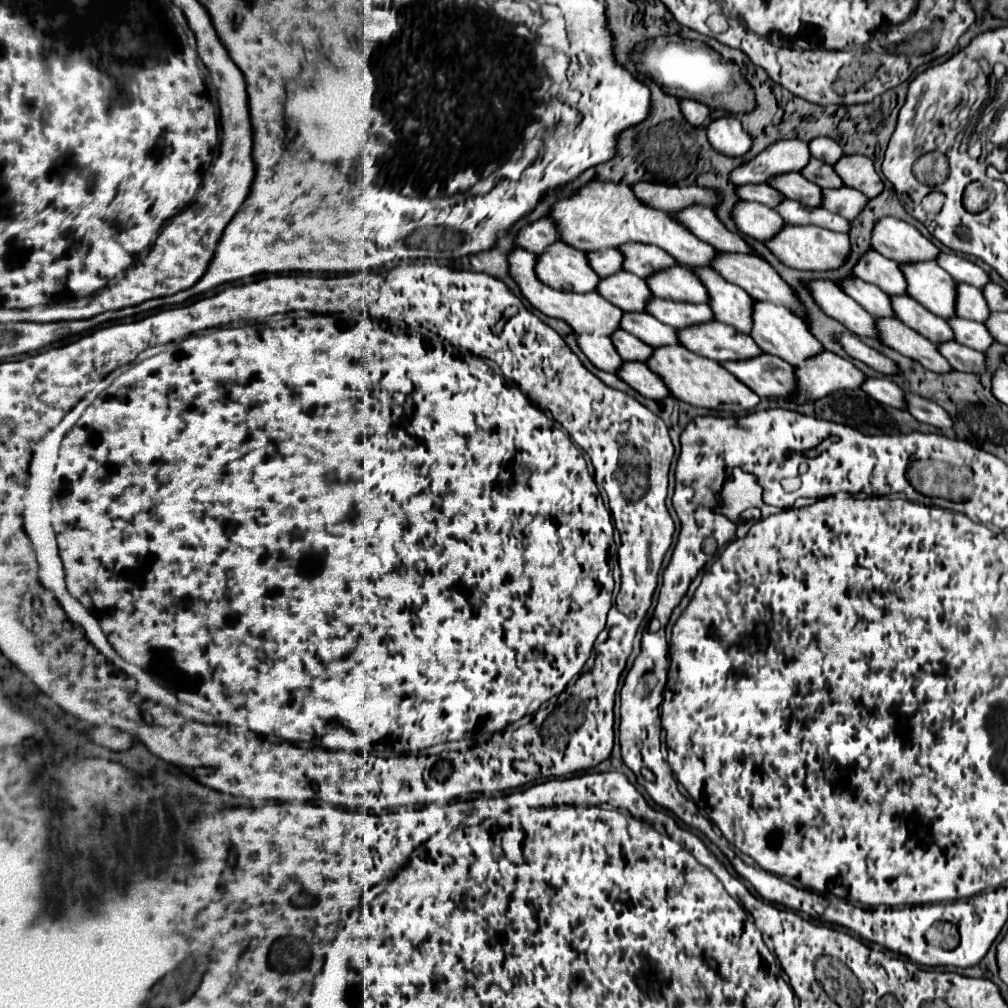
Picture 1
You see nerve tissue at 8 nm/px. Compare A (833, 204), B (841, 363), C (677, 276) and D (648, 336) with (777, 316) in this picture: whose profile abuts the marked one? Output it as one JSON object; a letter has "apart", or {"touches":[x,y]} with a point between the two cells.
{"A":"apart","B":{"touches":[810,358]},"C":"apart","D":"apart"}

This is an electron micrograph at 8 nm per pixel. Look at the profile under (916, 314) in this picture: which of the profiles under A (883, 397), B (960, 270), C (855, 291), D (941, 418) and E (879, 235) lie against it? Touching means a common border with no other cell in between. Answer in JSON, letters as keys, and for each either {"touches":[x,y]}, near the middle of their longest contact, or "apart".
{"A":"apart","B":"apart","C":{"touches":[893,308]},"D":"apart","E":"apart"}

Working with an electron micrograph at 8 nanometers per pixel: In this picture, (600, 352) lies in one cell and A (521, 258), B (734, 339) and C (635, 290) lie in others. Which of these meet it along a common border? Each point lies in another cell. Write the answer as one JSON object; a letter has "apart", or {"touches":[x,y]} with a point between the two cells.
{"A":{"touches":[593,334]},"B":"apart","C":"apart"}

